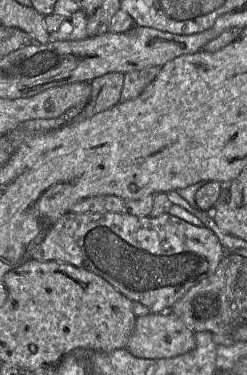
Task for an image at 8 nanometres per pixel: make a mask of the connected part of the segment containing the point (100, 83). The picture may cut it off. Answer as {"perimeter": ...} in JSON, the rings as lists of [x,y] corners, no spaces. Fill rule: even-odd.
{"perimeter":[[[110,72],[96,77],[91,83],[92,94],[83,110],[71,122],[80,122],[108,110],[120,102],[125,73]]]}

